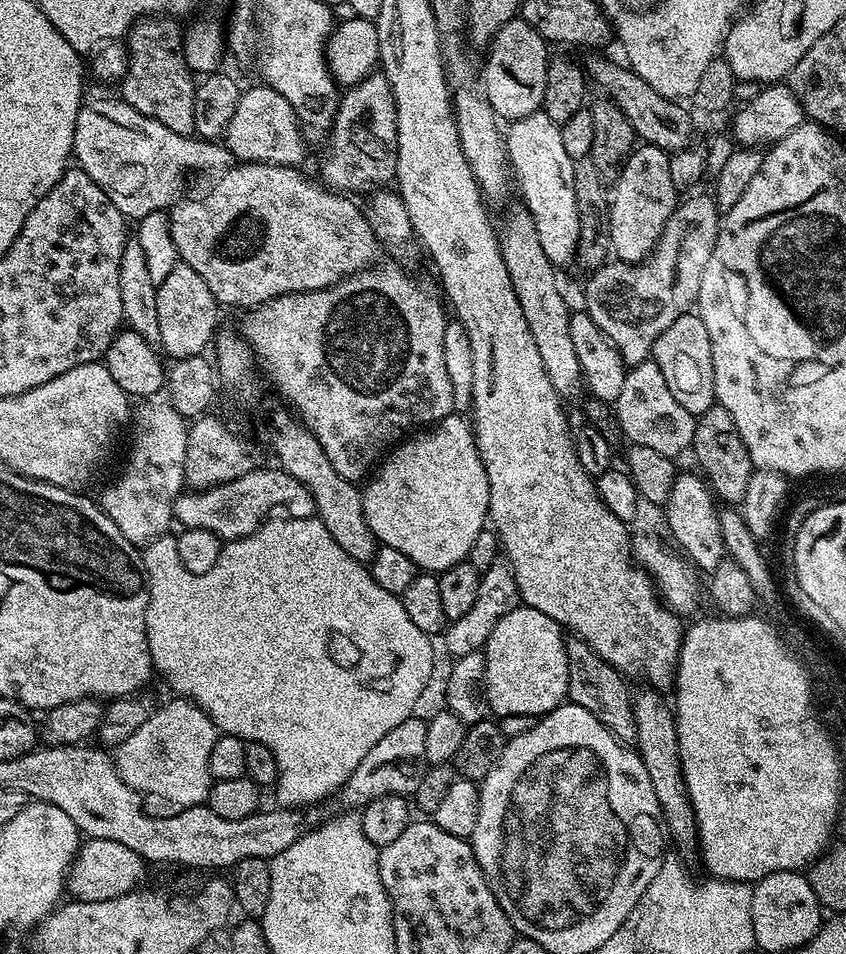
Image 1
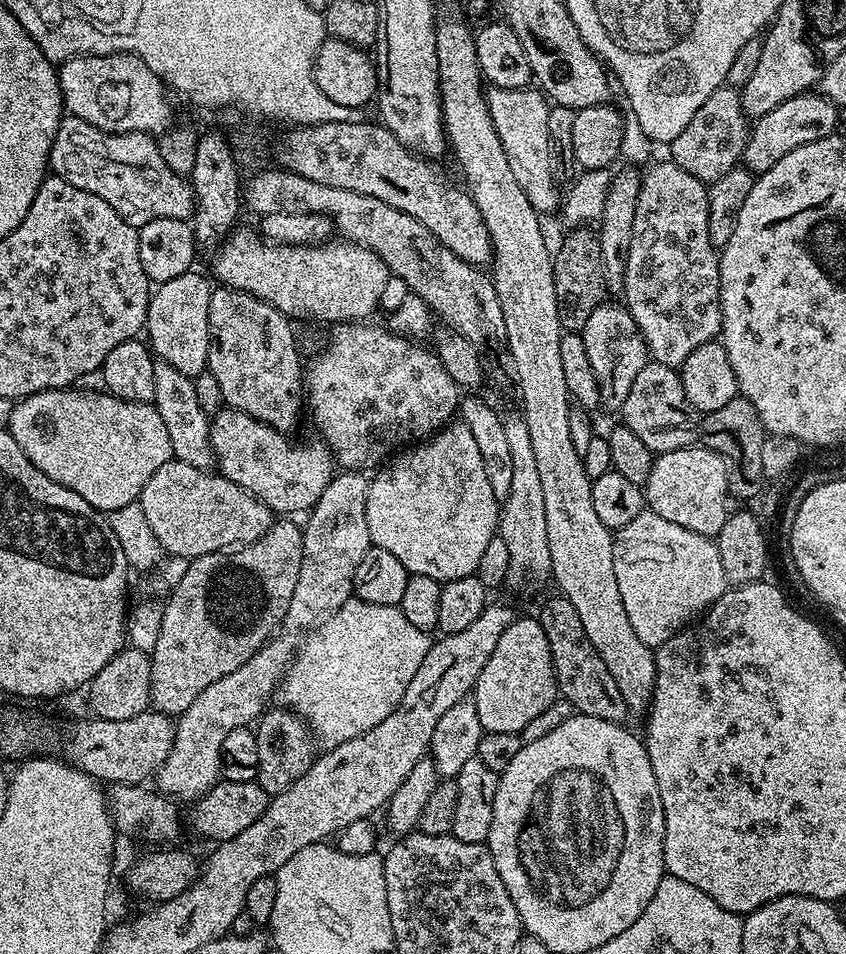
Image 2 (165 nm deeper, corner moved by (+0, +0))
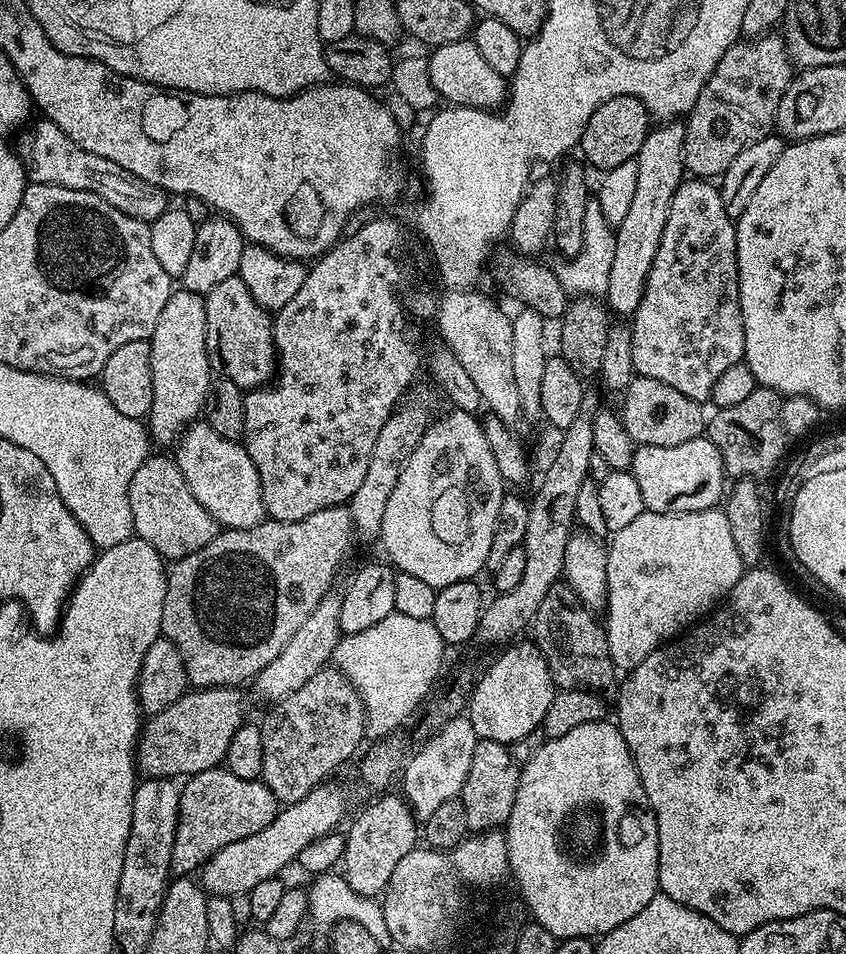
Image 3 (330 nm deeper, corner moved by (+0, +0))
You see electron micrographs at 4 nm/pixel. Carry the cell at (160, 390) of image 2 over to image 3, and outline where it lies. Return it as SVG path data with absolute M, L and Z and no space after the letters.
M193 422L184 429L183 436L175 445L174 459L186 486L190 486L190 494L202 502L212 519L221 529L225 528L253 528L263 524L266 519L264 499L262 498L262 486L258 478L258 470L250 458L250 454L244 449L243 443L222 438L218 430L214 430L207 422Z

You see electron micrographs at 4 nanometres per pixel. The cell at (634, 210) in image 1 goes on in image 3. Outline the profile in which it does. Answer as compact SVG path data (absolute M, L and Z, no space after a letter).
M688 178L678 186L674 194L674 202L670 202L670 218L666 222L666 230L662 230L662 242L658 242L658 254L654 254L654 262L650 266L650 274L646 278L646 286L642 294L642 302L636 315L631 317L632 353L636 376L658 378L658 382L666 382L666 386L674 386L681 394L691 400L707 401L714 390L714 382L718 376L730 370L730 366L741 363L744 359L744 327L742 326L742 310L738 294L738 262L736 261L736 226L733 217L726 214L726 206L722 206L719 187L704 178Z

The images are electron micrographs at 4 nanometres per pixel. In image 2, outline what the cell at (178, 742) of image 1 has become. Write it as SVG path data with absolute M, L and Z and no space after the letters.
M344 470L333 475L326 490L322 490L322 498L318 498L318 502L307 513L308 521L303 521L302 524L304 534L302 538L302 570L298 570L298 583L294 586L294 598L290 602L290 610L284 619L282 631L273 636L267 644L262 645L245 664L238 666L238 670L234 670L234 674L226 674L226 678L218 678L218 682L206 686L206 690L202 690L202 694L198 694L198 698L194 698L194 702L190 702L188 709L175 721L174 746L170 750L166 762L162 762L162 766L156 771L154 777L155 787L163 795L169 798L181 796L182 799L191 801L193 798L203 796L218 783L221 779L222 742L225 740L226 734L230 734L230 730L243 728L260 719L262 713L269 707L268 699L271 696L273 699L274 693L280 687L281 680L284 679L284 673L288 671L289 664L297 655L298 645L305 633L315 629L333 612L338 611L343 604L349 603L353 599L354 570L358 570L358 562L362 562L366 550L373 547L370 526L366 526L368 481L369 477L363 471Z

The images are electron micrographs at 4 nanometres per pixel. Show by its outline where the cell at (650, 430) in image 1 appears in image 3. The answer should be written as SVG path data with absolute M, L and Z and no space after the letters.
M636 376L622 394L622 400L624 409L619 409L618 415L633 445L682 446L682 442L705 435L706 412L704 416L701 401L686 398L686 394L674 390L674 386L666 386L666 382L658 382L658 378Z

